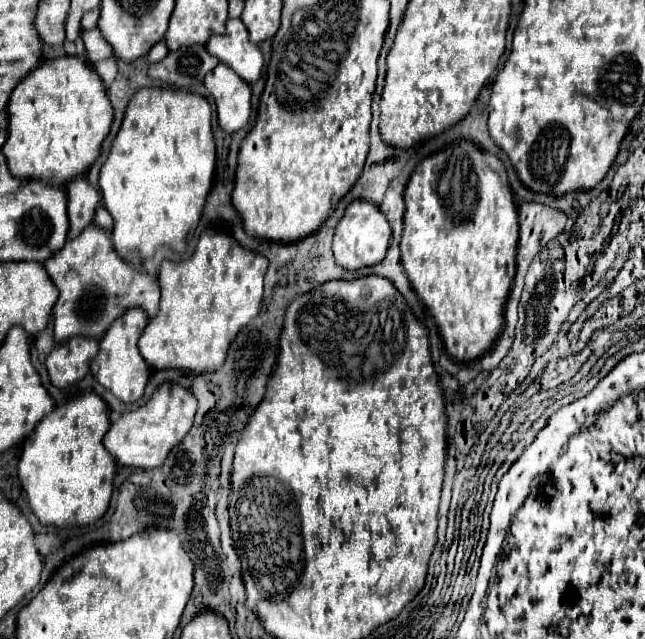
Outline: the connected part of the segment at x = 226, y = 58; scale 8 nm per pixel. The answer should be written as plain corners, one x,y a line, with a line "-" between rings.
229,18
225,24
225,34
211,34
205,48
209,54
217,56
219,62
231,66
235,74
245,78
245,82
251,84
259,80
263,56
257,44
249,40
249,34
239,18

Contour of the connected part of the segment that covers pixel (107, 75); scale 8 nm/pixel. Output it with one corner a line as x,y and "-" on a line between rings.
111,56
111,58
107,58
105,62
97,62
95,70
97,70
99,78
103,80
103,84
105,84
105,86
109,86
109,84
113,82
115,74
117,74
117,64
115,64
115,58

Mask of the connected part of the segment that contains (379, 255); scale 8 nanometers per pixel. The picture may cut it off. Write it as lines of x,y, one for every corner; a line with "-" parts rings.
357,200
347,206
345,216
337,224
335,238
333,238
333,254
339,266
357,270
363,266
379,264
385,258
389,240
391,240
391,226
385,220
385,216
381,214
381,210
373,202

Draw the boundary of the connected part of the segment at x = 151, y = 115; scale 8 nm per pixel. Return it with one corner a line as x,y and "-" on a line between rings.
141,88
133,94
125,108
121,128
109,148
101,166
99,186
103,202
113,216
113,246
121,260
141,264
151,258
161,244
183,252
187,236
197,228
207,192
213,182
215,170
215,140
211,134
211,106
209,102
191,92

